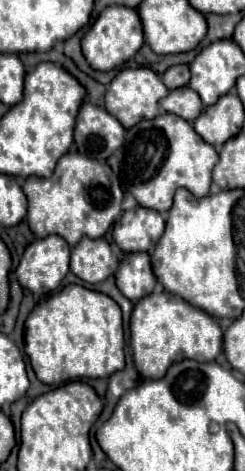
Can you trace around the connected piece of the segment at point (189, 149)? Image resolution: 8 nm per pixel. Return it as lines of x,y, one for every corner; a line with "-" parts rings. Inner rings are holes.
166,112
126,130
124,146
116,152
116,158
120,160
120,180
124,188
140,206
156,212
170,210
174,192
178,188
188,188
198,198
208,196
212,168
218,162
214,146
206,144
190,122

